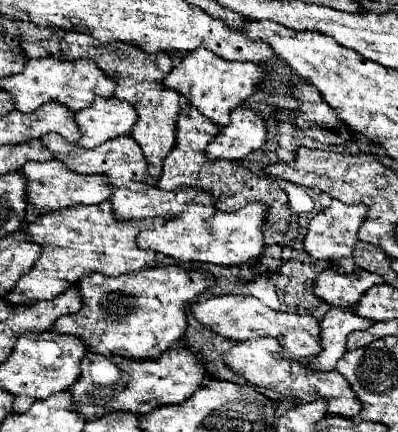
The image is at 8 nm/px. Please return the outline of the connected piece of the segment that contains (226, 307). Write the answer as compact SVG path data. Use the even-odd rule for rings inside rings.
M227 294L227 296L215 296L215 298L193 304L193 314L203 326L231 340L249 340L249 338L259 338L259 336L277 338L283 346L281 356L285 358L293 358L293 360L315 358L317 354L323 352L321 342L319 342L319 334L321 334L319 320L311 312L291 314L291 312L271 310L269 306L265 306L261 300L253 296Z

